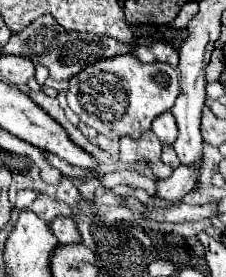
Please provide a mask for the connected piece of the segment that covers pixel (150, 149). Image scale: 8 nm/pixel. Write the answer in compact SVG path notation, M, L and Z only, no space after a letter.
M146 131L138 139L130 139L130 137L120 139L120 161L122 163L144 165L152 171L156 179L166 179L172 173L172 169L162 163L160 153L162 153L162 145L158 137L152 135L152 131Z

